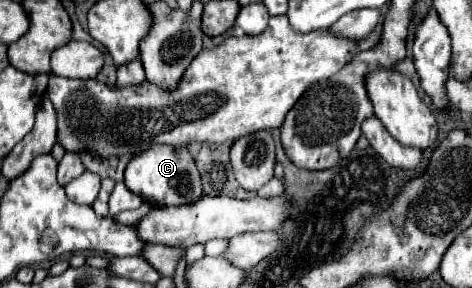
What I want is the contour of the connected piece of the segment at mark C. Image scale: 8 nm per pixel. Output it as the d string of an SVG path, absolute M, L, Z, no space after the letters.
M153 144L153 148L133 156L125 168L125 186L153 206L191 204L203 196L199 170L193 156L185 148L173 148L167 144Z

